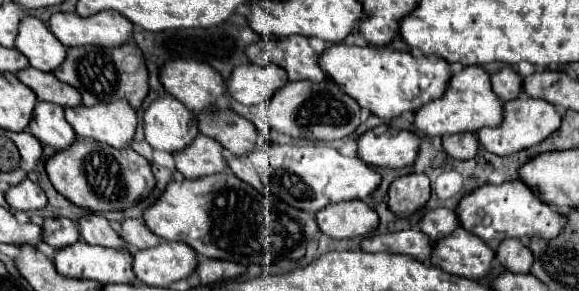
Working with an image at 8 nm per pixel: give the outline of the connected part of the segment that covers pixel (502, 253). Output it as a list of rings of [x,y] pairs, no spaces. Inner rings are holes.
[[[503,240],[497,250],[497,260],[515,274],[529,274],[531,264],[533,264],[533,256],[531,256],[531,248],[527,248],[523,242],[519,240]]]

